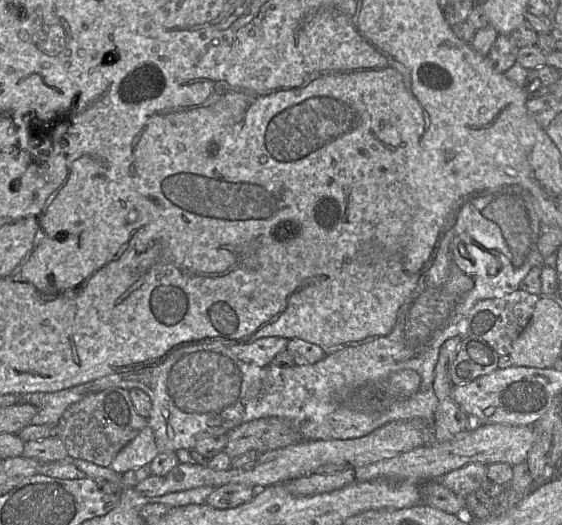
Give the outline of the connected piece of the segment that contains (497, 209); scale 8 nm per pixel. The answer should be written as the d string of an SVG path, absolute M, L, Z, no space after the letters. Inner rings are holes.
M505 185L490 194L469 200L462 205L455 224L442 238L431 267L400 306L391 332L336 347L315 364L259 367L237 358L227 345L220 342L203 343L178 349L156 366L106 375L56 392L20 394L22 402L37 408L31 424L56 427L63 412L89 394L112 387L128 391L139 388L151 400L151 413L147 421L154 432L158 453L182 448L194 449L196 440L202 433L227 435L228 431L242 423L265 417L289 420L298 428L303 440L312 441L359 438L393 421L420 420L433 429L437 410L433 381L441 346L452 337L468 337L468 313L478 301L500 298L520 289L520 283L531 268L544 266L544 258L537 246L540 223L531 193L519 185ZM406 369L416 371L421 377L419 389L410 398L395 402L382 411L355 411L346 405L346 398L357 393L363 386Z

